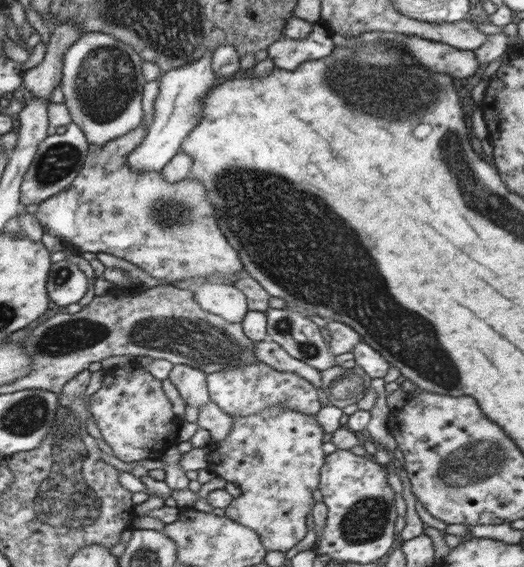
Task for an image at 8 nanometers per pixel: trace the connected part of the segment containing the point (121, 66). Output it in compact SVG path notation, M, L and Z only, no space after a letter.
M81 33L80 38L63 56L63 77L61 80L64 104L70 113L72 122L84 132L88 144L104 148L110 140L116 140L126 132L132 132L143 123L142 92L147 83L141 66L143 58L129 44L106 33Z

